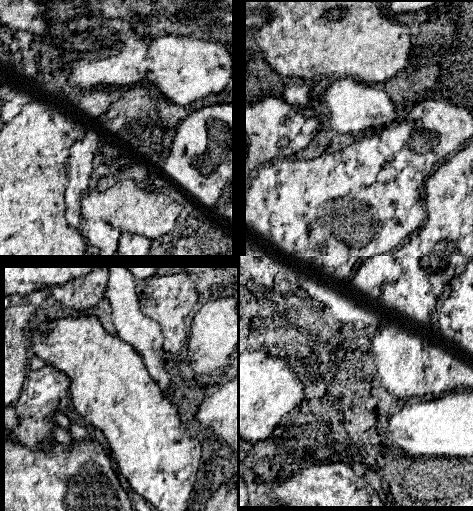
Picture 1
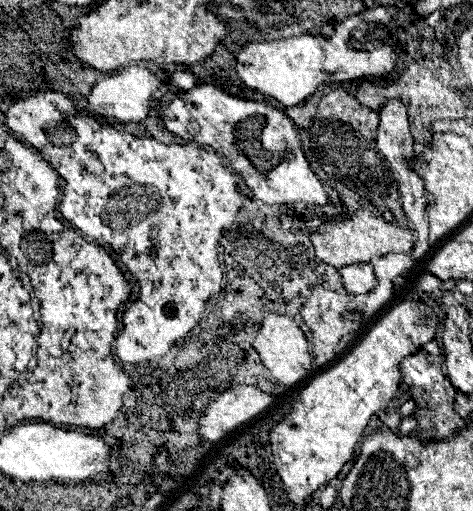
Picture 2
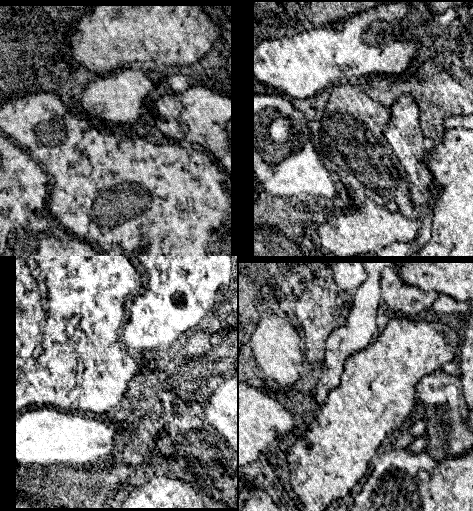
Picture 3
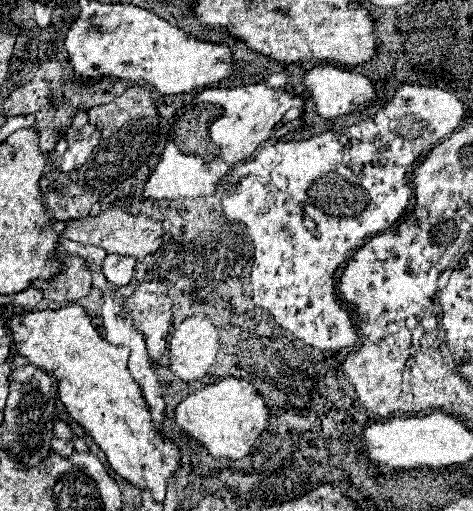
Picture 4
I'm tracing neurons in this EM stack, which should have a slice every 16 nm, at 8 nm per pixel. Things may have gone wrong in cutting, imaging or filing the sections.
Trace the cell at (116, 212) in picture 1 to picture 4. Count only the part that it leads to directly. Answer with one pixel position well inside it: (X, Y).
(114, 230)

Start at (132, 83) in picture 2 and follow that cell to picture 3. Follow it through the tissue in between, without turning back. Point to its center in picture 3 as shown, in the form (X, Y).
(119, 98)

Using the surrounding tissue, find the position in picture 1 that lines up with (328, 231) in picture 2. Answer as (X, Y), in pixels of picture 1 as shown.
(160, 203)

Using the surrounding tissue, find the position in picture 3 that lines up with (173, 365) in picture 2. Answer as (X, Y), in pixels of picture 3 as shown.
(179, 353)

